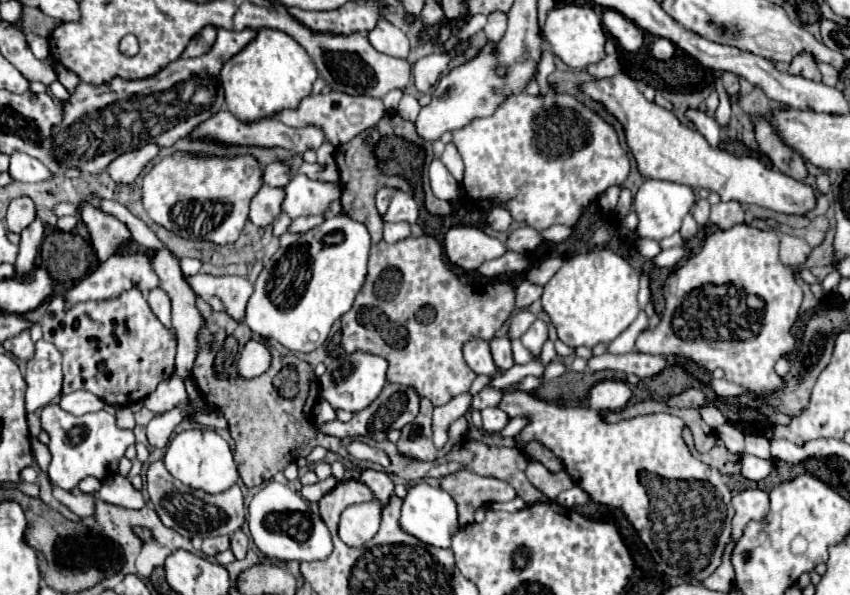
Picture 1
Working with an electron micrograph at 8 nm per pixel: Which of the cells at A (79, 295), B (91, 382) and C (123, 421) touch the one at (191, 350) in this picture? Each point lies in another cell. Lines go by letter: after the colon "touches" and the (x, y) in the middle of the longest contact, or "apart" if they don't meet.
A: touches (155, 272)
B: touches (176, 350)
C: apart

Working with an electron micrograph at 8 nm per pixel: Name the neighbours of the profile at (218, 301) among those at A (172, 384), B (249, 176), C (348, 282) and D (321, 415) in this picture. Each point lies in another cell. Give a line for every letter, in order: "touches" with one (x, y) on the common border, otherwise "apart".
A: apart
B: apart
C: touches (247, 301)
D: apart

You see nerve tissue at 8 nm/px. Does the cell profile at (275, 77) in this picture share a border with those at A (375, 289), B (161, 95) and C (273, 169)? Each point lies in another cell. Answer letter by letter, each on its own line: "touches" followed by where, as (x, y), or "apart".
A: apart
B: touches (225, 62)
C: apart

